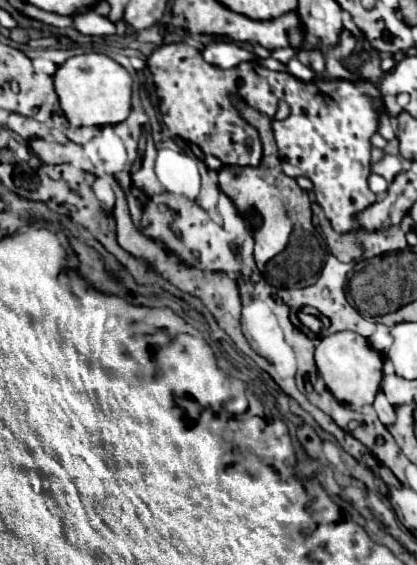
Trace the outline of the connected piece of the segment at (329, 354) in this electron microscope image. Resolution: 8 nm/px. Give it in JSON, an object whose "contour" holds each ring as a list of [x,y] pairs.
{"contour":[[[337,332],[321,338],[315,350],[315,362],[321,378],[325,380],[329,392],[335,400],[353,406],[373,404],[375,394],[383,380],[383,358],[377,350],[373,350],[367,340],[355,332]]]}

